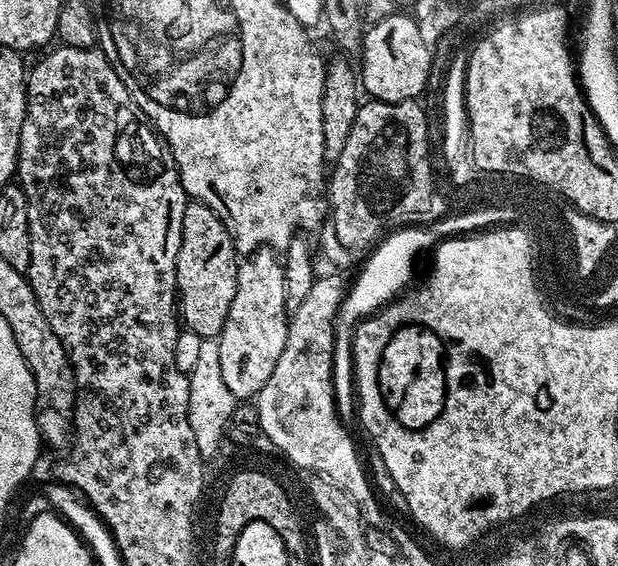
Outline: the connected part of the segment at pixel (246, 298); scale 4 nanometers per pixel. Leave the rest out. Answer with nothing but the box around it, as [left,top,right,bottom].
[218,247,290,399]

